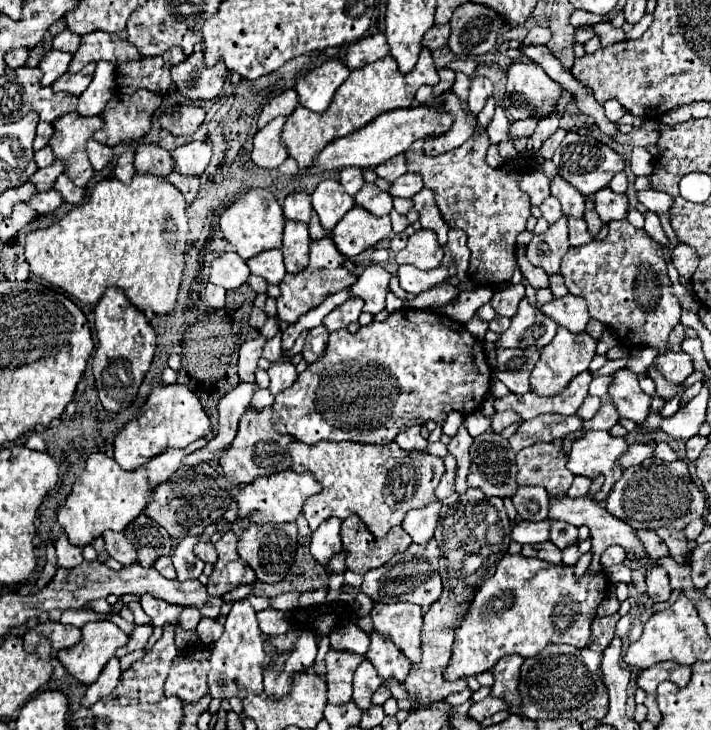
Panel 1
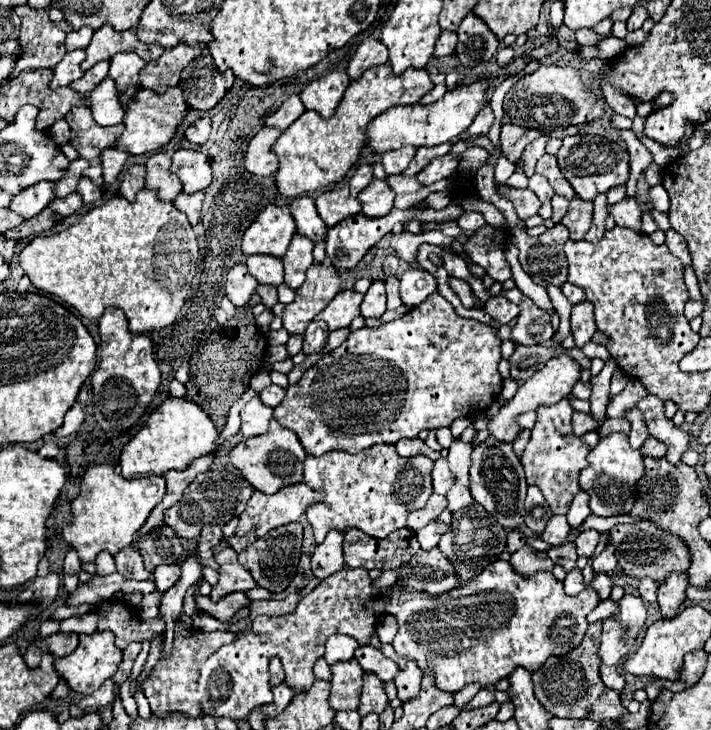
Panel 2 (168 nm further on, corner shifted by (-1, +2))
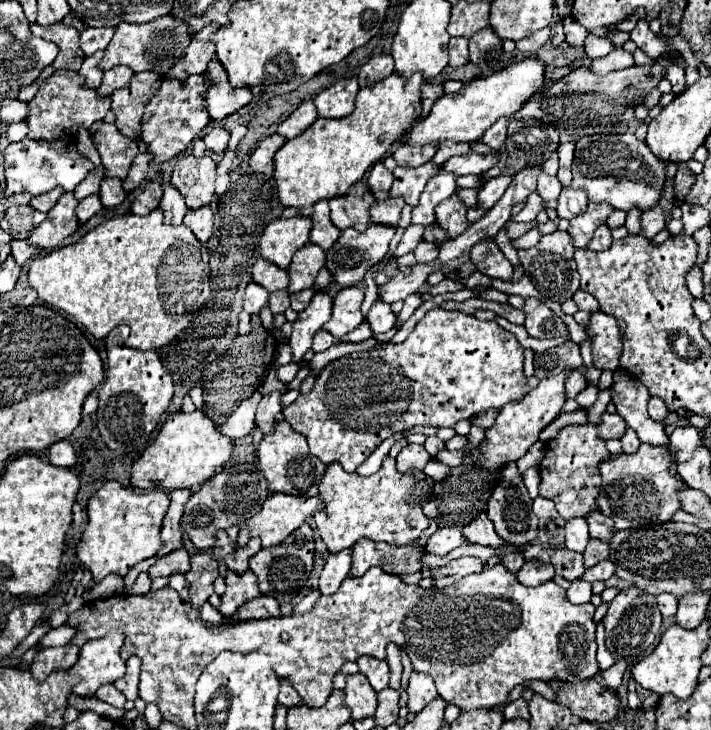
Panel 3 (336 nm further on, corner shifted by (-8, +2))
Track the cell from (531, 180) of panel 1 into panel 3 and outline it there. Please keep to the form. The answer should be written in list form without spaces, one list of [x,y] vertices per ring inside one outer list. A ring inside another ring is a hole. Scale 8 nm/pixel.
[[[542,172],[538,176],[538,194],[544,198],[544,202],[558,200],[560,190],[562,190],[562,184],[558,182],[556,176],[548,176],[546,172]]]

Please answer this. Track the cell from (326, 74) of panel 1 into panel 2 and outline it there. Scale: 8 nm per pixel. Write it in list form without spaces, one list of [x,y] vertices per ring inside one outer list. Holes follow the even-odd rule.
[[[329,72],[327,76],[313,80],[299,94],[299,98],[303,100],[307,110],[315,110],[319,116],[329,118],[335,114],[335,108],[339,106],[349,82],[351,78],[345,72]]]

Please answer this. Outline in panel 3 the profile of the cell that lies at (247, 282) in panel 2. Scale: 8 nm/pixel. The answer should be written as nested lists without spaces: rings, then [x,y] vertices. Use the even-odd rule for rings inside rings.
[[[248,282],[246,294],[244,294],[244,310],[248,314],[258,314],[266,302],[268,302],[268,290],[254,282]]]

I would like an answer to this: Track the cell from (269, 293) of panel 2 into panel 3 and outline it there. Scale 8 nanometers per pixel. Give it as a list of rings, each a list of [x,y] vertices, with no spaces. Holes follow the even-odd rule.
[[[286,290],[272,292],[272,294],[270,294],[270,300],[268,300],[268,304],[270,304],[270,310],[272,310],[274,314],[278,314],[278,312],[284,312],[284,310],[290,306],[288,292],[286,292]]]

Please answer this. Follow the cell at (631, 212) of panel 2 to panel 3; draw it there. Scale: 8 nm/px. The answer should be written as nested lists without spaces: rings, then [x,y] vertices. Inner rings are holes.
[[[654,206],[654,208],[648,208],[646,212],[642,212],[640,216],[640,234],[646,236],[646,238],[654,238],[664,226],[666,226],[666,216],[662,212],[660,206]]]

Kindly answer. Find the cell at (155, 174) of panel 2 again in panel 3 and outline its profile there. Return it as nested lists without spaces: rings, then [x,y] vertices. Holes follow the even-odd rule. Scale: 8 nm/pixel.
[[[162,184],[162,190],[164,190],[164,194],[160,200],[160,208],[164,210],[166,224],[180,224],[188,212],[186,202],[182,200],[180,192],[172,184]]]

